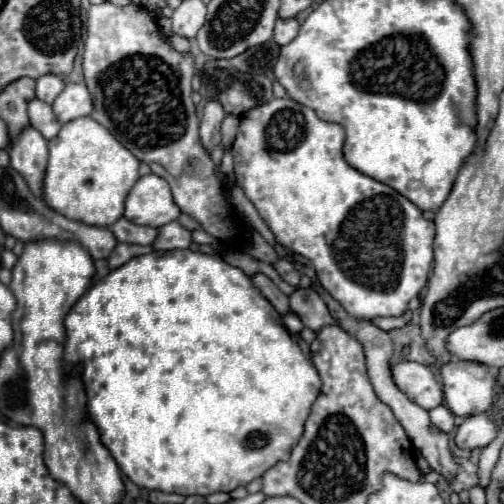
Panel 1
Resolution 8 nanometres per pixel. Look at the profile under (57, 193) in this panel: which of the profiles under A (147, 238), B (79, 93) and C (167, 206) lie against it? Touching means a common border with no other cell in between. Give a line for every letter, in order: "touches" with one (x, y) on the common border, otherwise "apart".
A: touches (115, 221)
B: touches (76, 117)
C: touches (128, 194)

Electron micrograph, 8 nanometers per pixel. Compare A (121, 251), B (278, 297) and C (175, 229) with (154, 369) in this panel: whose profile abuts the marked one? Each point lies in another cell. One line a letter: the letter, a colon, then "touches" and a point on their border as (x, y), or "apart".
A: touches (132, 258)
B: touches (265, 297)
C: touches (172, 250)

